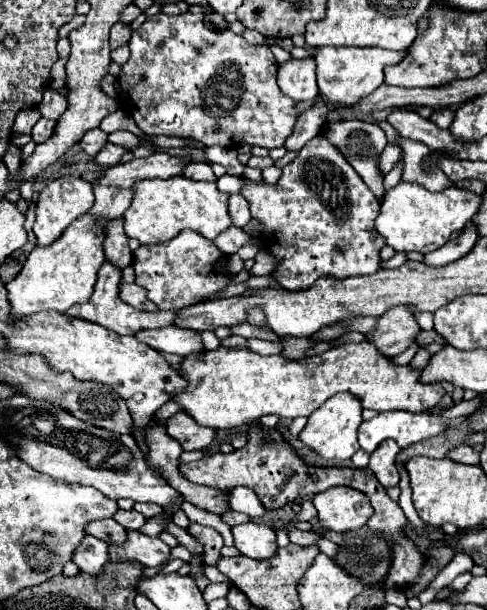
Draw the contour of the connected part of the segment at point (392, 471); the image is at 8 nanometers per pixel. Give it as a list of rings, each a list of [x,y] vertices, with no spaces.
[[[384,440],[372,454],[370,454],[370,464],[368,468],[376,474],[376,478],[380,480],[380,484],[384,488],[392,488],[398,486],[398,470],[396,470],[396,456],[398,456],[400,448],[394,440]]]

